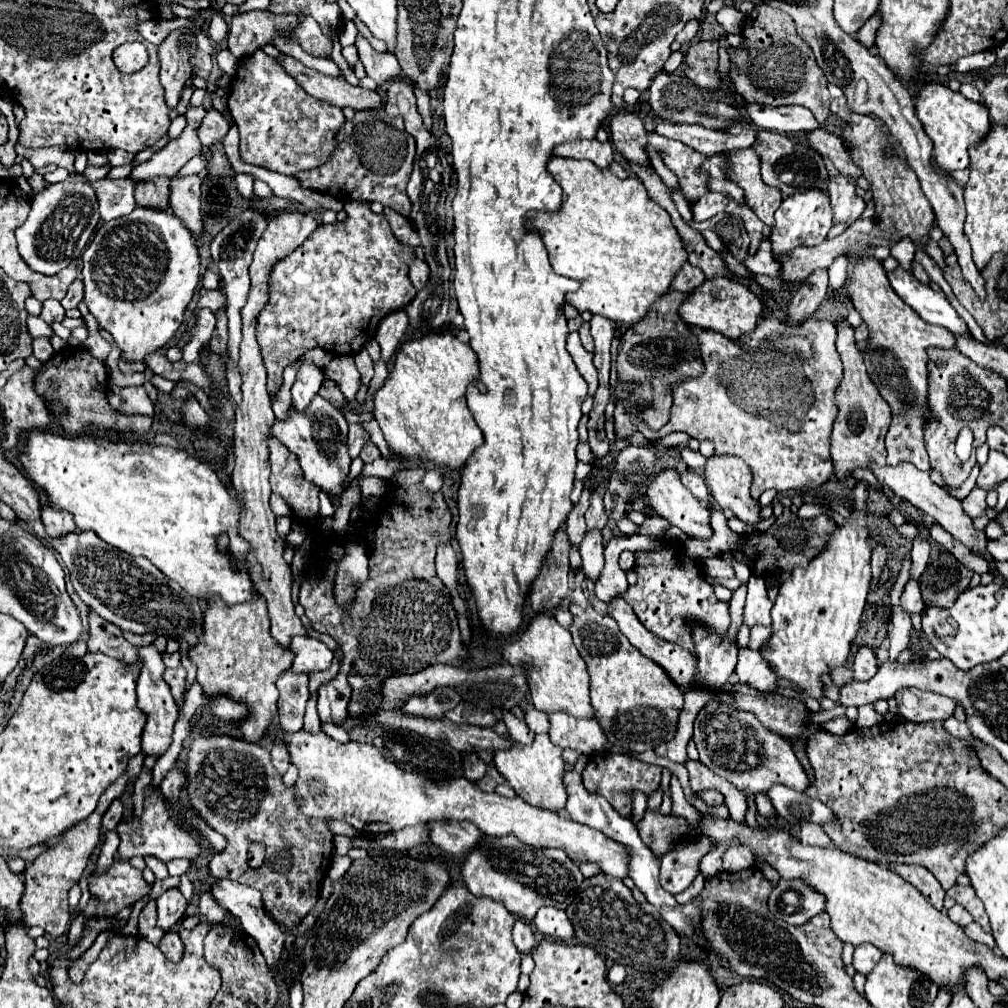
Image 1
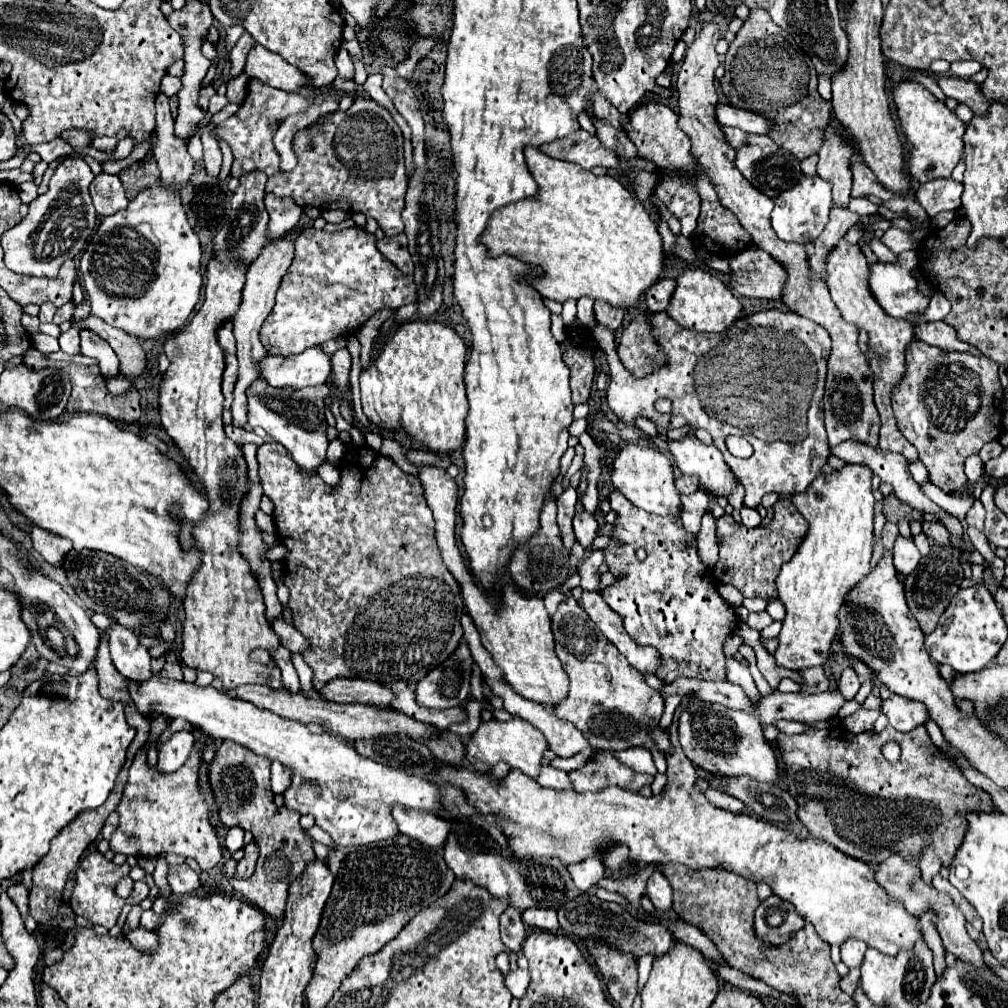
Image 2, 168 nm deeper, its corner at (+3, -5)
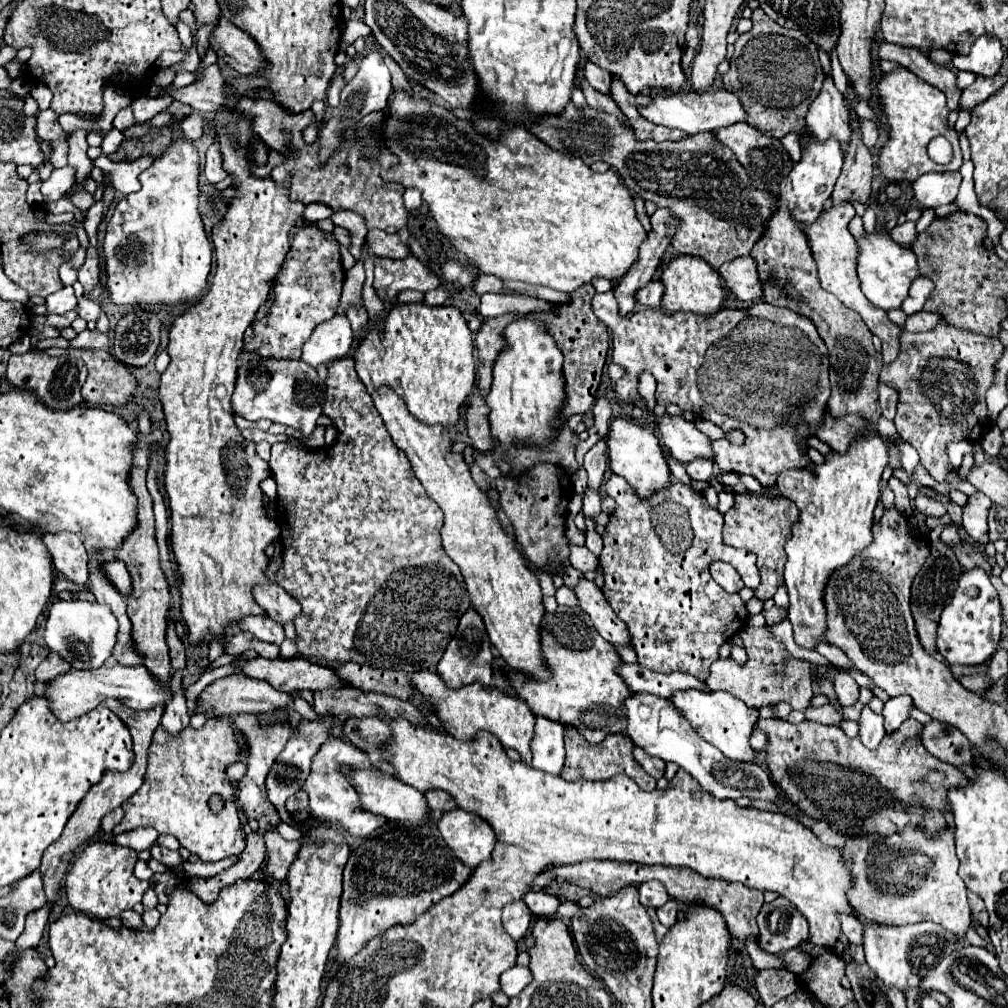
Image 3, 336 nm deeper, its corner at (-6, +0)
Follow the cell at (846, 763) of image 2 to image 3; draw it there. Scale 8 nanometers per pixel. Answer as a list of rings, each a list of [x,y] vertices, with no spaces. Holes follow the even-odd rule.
[[[758,719],[756,727],[768,733],[766,763],[780,789],[806,815],[818,821],[826,821],[834,831],[844,837],[862,837],[866,833],[894,835],[904,831],[904,825],[922,827],[924,807],[946,813],[950,811],[948,789],[968,785],[968,777],[960,769],[936,759],[926,751],[920,741],[924,725],[916,719],[908,719],[904,721],[904,725],[900,725],[900,729],[884,735],[878,749],[872,751],[862,745],[860,737],[850,739],[840,727],[828,727],[814,721],[802,721],[798,725],[792,725],[784,719]]]

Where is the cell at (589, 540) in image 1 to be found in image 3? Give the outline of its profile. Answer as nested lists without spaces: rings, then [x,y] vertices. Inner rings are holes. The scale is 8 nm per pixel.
[[[586,489],[584,491],[584,507],[582,507],[582,513],[584,513],[584,517],[588,517],[588,519],[596,519],[600,513],[602,513],[602,509],[600,509],[600,495],[594,491],[594,489]]]

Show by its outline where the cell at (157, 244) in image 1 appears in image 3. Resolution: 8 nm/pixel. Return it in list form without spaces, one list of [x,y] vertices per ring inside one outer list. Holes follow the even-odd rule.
[[[174,139],[170,149],[156,159],[150,169],[140,173],[142,189],[126,195],[114,209],[112,219],[106,225],[106,235],[102,243],[102,257],[106,265],[106,289],[114,305],[126,309],[134,305],[180,305],[196,303],[208,285],[212,245],[206,237],[204,223],[198,213],[198,151],[186,139]]]

